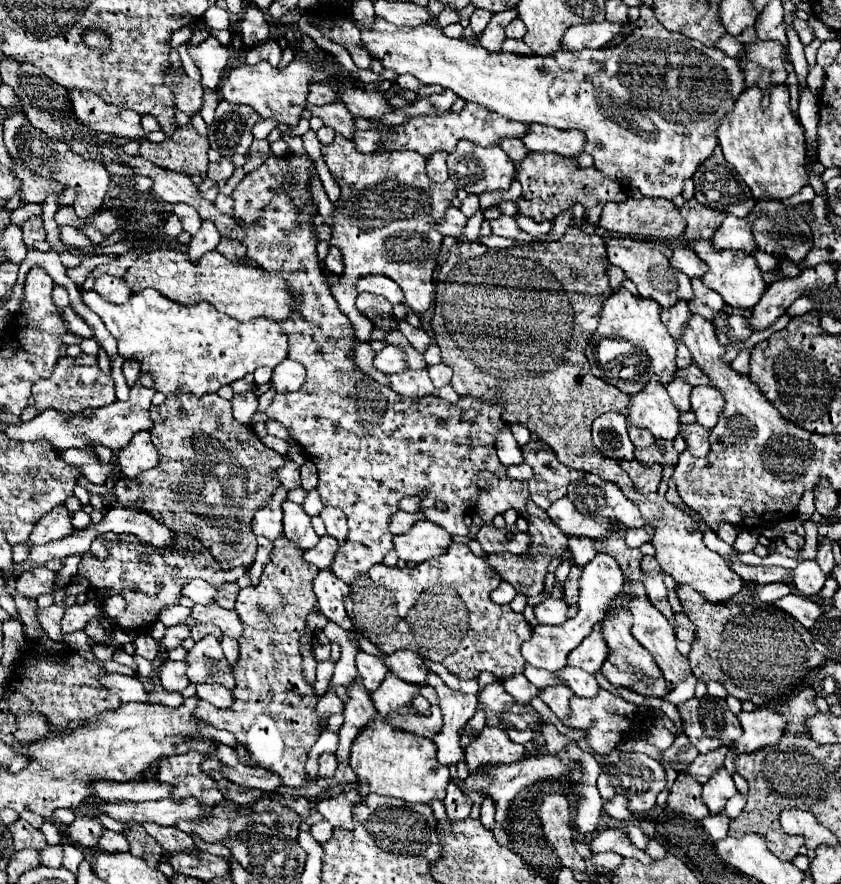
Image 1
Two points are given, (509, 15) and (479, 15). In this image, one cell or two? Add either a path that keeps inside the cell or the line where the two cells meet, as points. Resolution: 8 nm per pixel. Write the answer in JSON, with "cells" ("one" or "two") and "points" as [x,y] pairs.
{"cells":"two","points":[[477,39],[480,37],[480,34],[484,32],[486,26],[490,23],[490,20],[492,19],[493,15]]}

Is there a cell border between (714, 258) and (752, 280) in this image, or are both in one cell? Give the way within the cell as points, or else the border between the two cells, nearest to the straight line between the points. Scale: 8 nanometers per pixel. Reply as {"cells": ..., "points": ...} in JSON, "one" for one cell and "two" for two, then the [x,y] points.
{"cells":"one","points":[[732,274]]}

